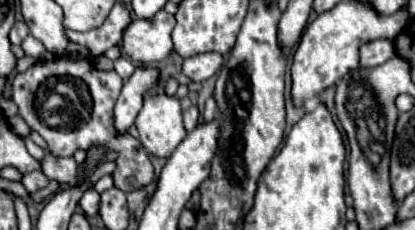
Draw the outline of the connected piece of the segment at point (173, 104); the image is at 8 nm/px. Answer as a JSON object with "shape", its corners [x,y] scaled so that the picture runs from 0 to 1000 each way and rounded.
{"shape":[[[398,409],[349,417],[325,548],[354,670],[378,687],[407,687],[422,635],[451,591],[431,435]]]}

